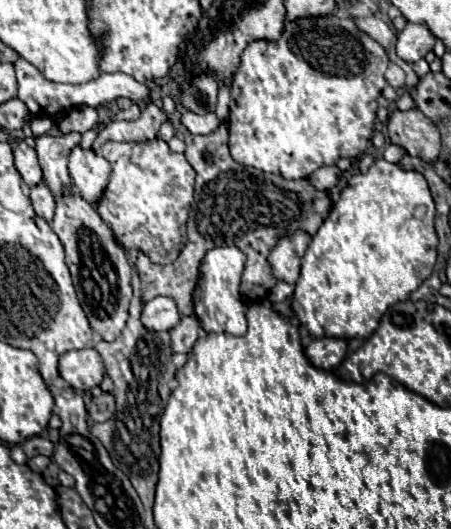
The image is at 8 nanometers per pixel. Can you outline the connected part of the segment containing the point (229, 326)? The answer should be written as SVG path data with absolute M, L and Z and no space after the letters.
M222 246L214 248L206 254L200 266L200 280L194 292L194 314L202 320L202 328L206 334L228 332L232 336L246 334L246 304L240 300L240 276L244 270L246 256L238 248Z

